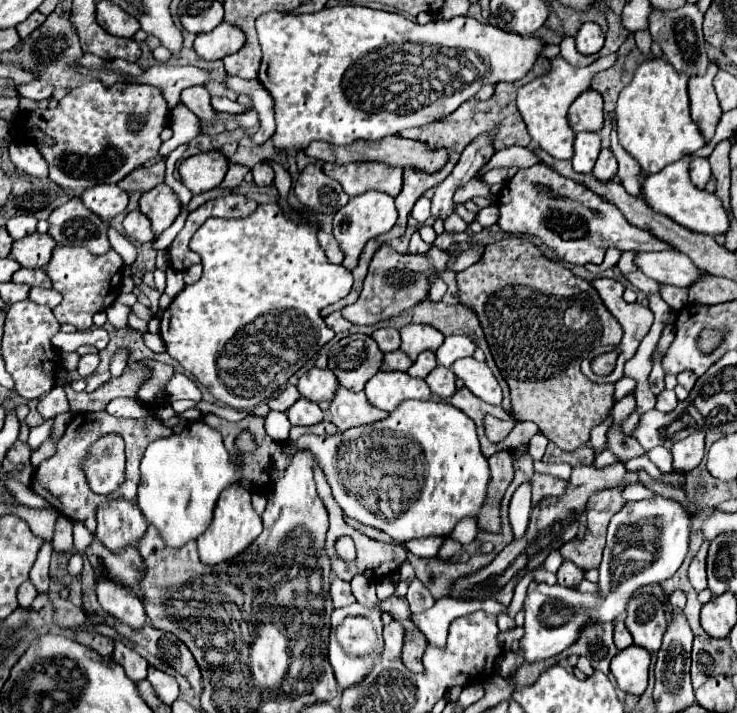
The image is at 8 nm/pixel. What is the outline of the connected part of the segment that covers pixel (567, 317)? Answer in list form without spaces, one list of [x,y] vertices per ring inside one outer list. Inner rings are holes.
[[[509,237],[487,245],[481,261],[457,273],[457,283],[461,291],[461,303],[477,313],[495,363],[511,387],[515,417],[537,423],[539,431],[565,451],[575,451],[587,445],[591,429],[601,425],[611,415],[615,405],[615,385],[599,385],[589,381],[581,373],[581,361],[595,347],[619,345],[623,337],[619,321],[609,313],[609,309],[605,309],[597,291],[585,279],[575,277],[561,263],[549,261],[531,241],[523,237]]]

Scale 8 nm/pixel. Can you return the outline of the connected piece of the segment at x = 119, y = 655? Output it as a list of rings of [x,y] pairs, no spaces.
[[[115,643],[115,649],[113,649],[113,655],[111,655],[127,673],[127,677],[131,681],[141,681],[147,677],[147,661],[133,649],[125,647],[123,643]]]

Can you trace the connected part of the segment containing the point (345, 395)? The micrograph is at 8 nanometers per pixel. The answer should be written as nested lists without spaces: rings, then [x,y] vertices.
[[[339,387],[335,399],[331,401],[329,413],[331,413],[331,421],[337,425],[339,431],[359,427],[359,425],[369,425],[369,423],[381,421],[389,415],[389,413],[373,407],[367,401],[363,391],[353,393],[345,387]]]

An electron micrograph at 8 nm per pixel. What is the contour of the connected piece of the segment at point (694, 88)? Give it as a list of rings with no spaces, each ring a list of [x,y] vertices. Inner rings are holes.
[[[717,63],[709,67],[709,71],[703,77],[691,77],[689,79],[689,97],[691,97],[691,117],[697,123],[701,135],[705,137],[705,143],[715,135],[715,127],[721,119],[721,107],[715,95],[715,89],[711,85],[713,77],[717,73]]]

